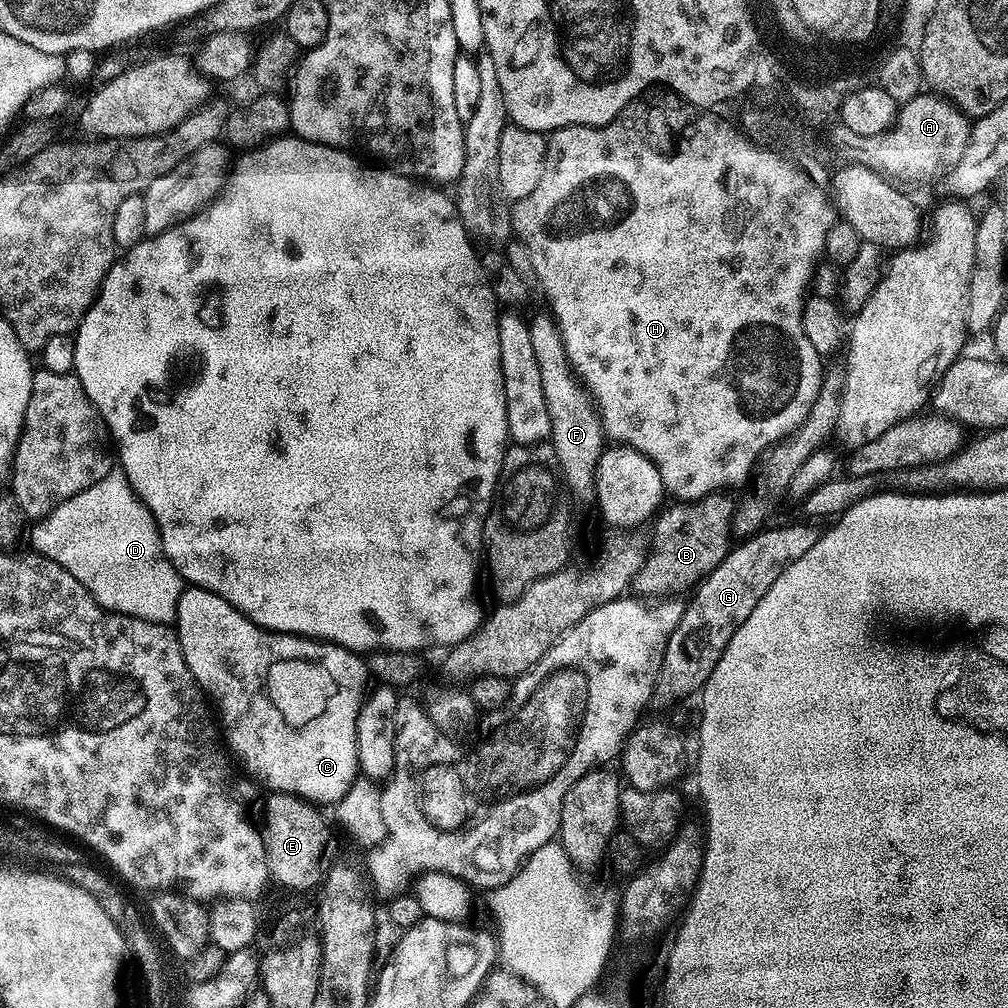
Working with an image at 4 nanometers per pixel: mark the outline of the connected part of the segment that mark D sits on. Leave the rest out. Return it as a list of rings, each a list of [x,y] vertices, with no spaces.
[[[124,471],[108,472],[102,482],[59,504],[51,515],[33,523],[30,536],[31,532],[32,544],[36,547],[33,549],[39,555],[58,562],[58,566],[62,566],[70,574],[74,574],[74,578],[78,578],[78,582],[86,586],[86,590],[105,612],[121,612],[127,616],[142,618],[151,624],[175,625],[178,602],[185,590],[186,581],[164,555],[156,519],[136,497],[136,491],[130,486]]]

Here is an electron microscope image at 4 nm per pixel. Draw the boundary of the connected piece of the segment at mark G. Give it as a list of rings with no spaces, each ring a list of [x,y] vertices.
[[[804,523],[761,530],[737,543],[726,559],[699,583],[682,622],[670,638],[660,671],[663,687],[668,687],[673,697],[688,698],[691,692],[699,693],[703,689],[714,666],[718,666],[718,658],[722,658],[730,638],[734,638],[742,622],[750,618],[754,606],[762,602],[766,590],[778,582],[778,574],[782,574],[786,566],[794,566],[794,562],[798,562],[798,558],[802,558],[802,554],[807,554],[818,542],[821,529],[816,529],[815,523]]]

